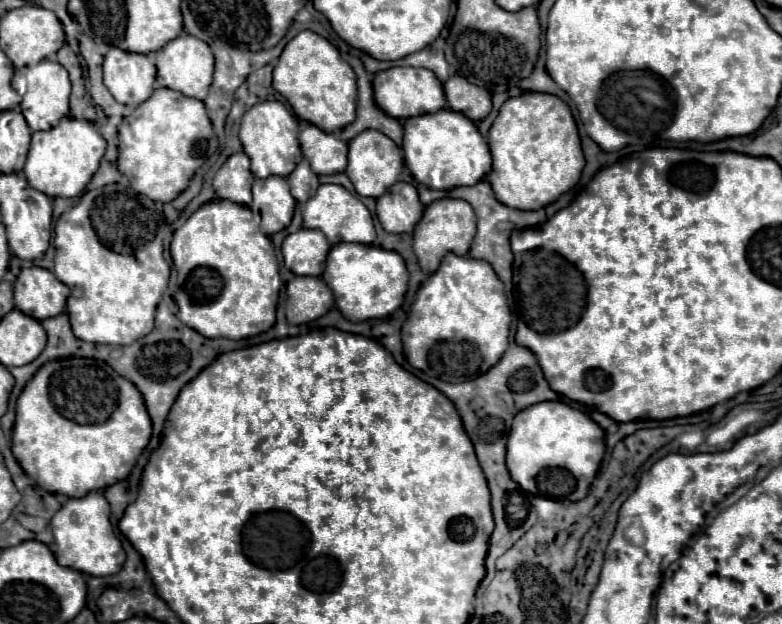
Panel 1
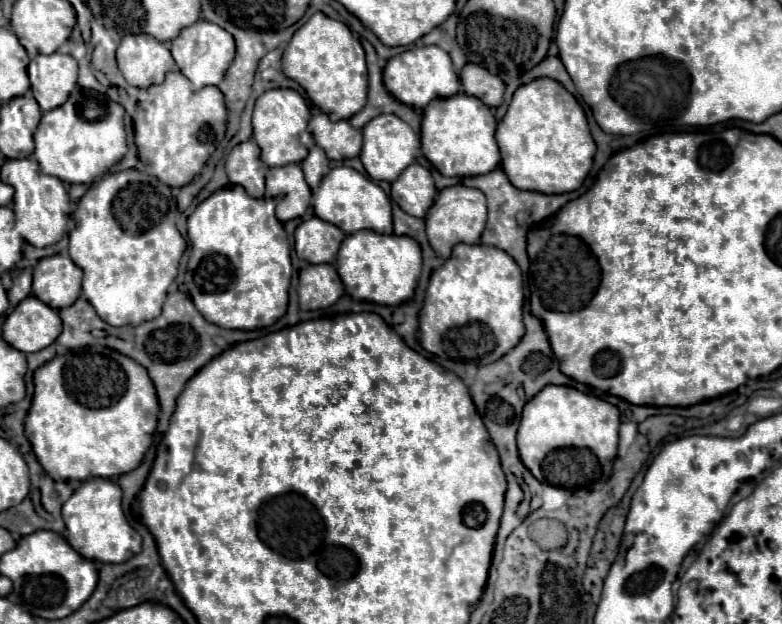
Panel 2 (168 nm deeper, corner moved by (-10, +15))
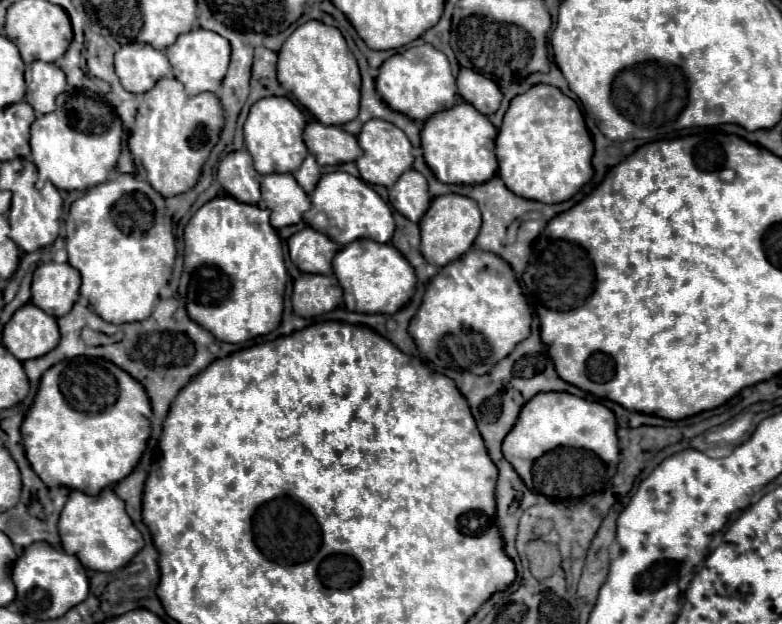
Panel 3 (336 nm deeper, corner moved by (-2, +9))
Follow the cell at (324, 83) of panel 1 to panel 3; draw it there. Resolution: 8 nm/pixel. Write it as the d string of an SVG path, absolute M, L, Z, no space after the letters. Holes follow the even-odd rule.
M317 20L301 24L279 50L277 80L323 124L341 126L357 118L361 76L355 56L335 26Z

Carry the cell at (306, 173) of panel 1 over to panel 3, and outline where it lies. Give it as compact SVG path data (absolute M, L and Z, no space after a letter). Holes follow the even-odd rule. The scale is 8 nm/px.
M307 154L305 162L301 164L301 168L295 172L295 178L299 182L299 186L307 192L307 194L313 194L313 188L317 186L319 178L321 178L321 170L313 158L313 154Z

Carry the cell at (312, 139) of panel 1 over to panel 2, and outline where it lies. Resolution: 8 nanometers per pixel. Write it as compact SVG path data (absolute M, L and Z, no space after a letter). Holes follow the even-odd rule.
M321 112L311 118L309 132L331 160L355 158L361 152L361 130L353 128L347 120L331 122L329 116Z

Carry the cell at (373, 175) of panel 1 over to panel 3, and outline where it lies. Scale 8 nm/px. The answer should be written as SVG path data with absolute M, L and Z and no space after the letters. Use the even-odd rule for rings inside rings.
M369 120L363 130L357 136L359 146L363 150L363 154L357 158L357 168L361 178L367 184L377 184L377 186L393 186L397 182L397 178L405 172L411 170L413 164L413 154L411 154L411 142L407 140L405 132L399 130L397 126L393 126L391 122L385 120Z

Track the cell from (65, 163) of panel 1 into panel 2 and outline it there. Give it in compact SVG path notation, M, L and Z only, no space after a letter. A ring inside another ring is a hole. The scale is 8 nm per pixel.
M79 90L69 96L61 108L53 112L45 112L39 128L35 132L35 160L39 162L44 174L57 176L67 184L91 184L95 178L105 176L127 152L125 142L125 126L123 126L125 108L117 102L109 102L97 92ZM87 106L99 106L101 118L89 120L85 118Z

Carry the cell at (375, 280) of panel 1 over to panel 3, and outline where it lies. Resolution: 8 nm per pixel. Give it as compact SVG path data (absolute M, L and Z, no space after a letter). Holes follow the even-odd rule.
M367 238L343 246L333 258L333 272L343 288L347 310L365 314L395 314L409 302L415 290L415 274L405 256L393 244L369 242Z

